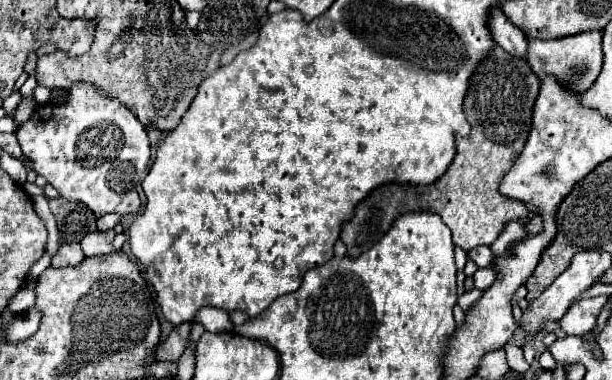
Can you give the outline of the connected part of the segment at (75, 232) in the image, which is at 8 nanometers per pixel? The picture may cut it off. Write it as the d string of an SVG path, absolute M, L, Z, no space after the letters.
M57 197L57 199L49 199L49 207L57 219L63 243L81 241L83 235L97 229L95 215L83 203L73 203L73 201L65 201L63 197Z

